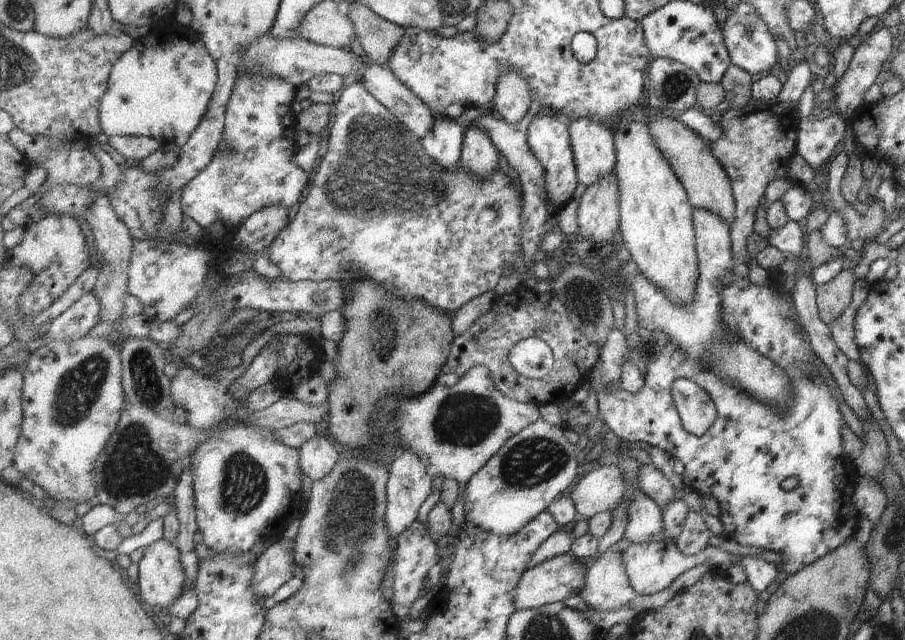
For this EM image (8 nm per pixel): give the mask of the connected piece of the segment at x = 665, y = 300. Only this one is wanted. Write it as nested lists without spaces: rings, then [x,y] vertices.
[[[697,209],[694,211],[694,227],[696,228],[696,243],[699,257],[699,282],[694,299],[690,303],[672,303],[665,291],[659,290],[644,274],[641,274],[634,267],[633,281],[630,284],[635,298],[635,309],[637,312],[637,324],[649,330],[657,328],[664,332],[669,341],[677,341],[684,350],[695,360],[699,359],[704,367],[711,369],[716,375],[731,381],[734,387],[741,389],[750,397],[771,405],[776,409],[788,407],[790,403],[790,383],[784,371],[768,358],[760,355],[754,348],[748,347],[742,340],[737,340],[721,316],[721,284],[727,272],[733,266],[732,252],[729,250],[729,228],[726,222],[716,217],[711,211]]]

